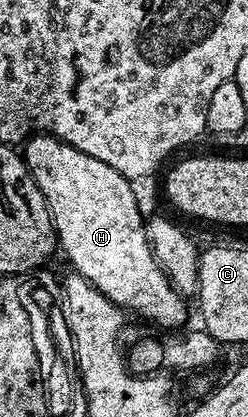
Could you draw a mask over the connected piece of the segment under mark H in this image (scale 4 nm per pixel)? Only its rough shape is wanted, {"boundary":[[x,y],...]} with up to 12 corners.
{"boundary":[[46,133],[21,154],[105,298],[182,328],[132,180]]}

